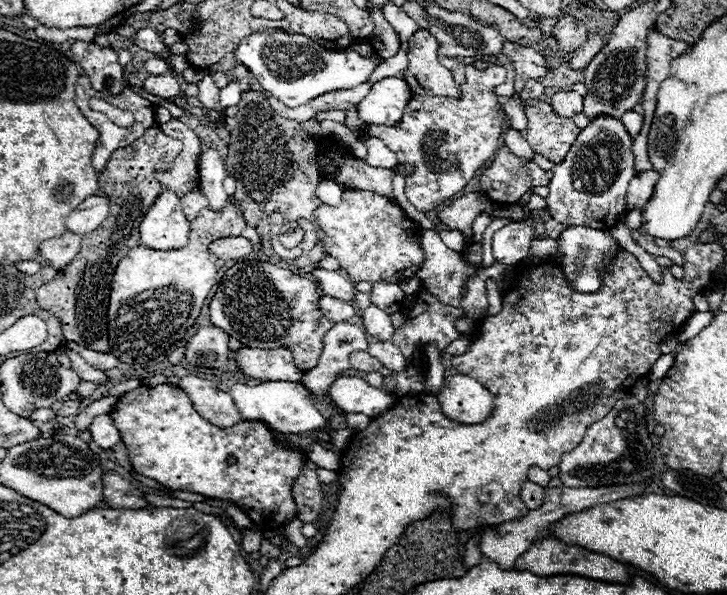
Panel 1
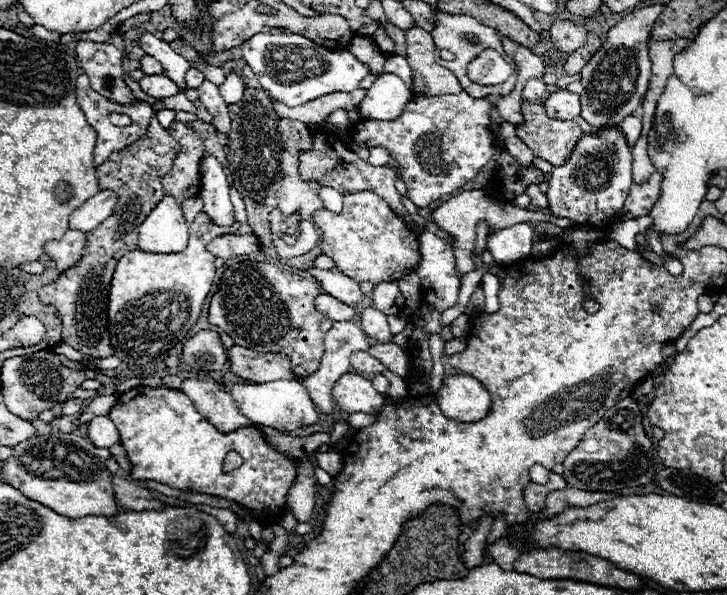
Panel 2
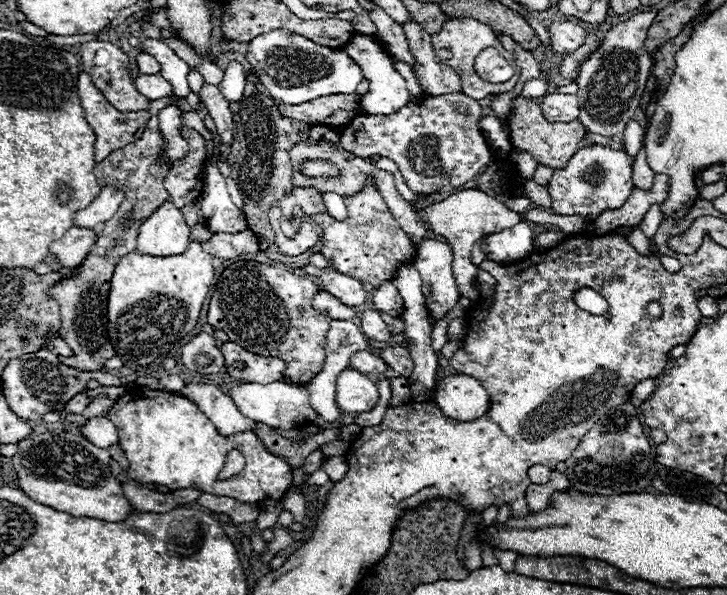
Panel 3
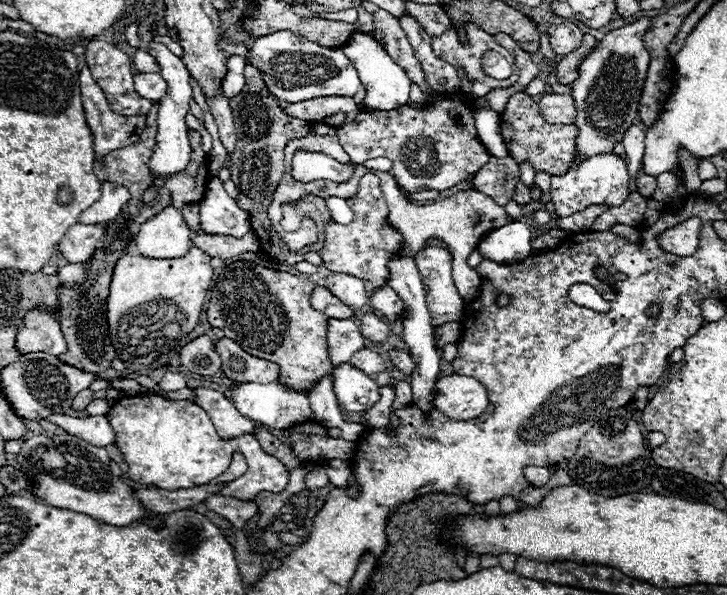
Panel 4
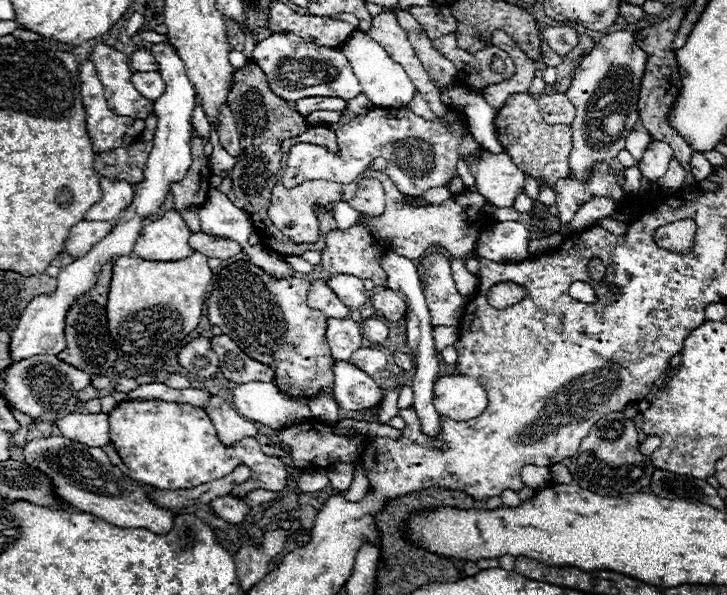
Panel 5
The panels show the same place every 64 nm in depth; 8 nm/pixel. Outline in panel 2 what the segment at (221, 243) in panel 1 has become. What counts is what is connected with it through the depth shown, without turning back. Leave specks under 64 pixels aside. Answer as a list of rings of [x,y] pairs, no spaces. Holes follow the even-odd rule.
[[[222,234],[216,236],[206,250],[210,254],[214,254],[216,258],[224,258],[224,260],[232,260],[236,256],[242,254],[252,254],[258,250],[258,240],[254,234]]]

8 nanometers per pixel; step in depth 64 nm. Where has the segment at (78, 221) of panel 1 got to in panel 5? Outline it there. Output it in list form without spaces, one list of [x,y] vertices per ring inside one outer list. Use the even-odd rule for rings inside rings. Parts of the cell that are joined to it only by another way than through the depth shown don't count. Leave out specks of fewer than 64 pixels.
[[[100,176],[100,188],[102,188],[102,200],[96,202],[88,212],[86,220],[110,220],[114,222],[120,212],[132,202],[134,188],[128,182],[118,182],[118,180],[108,180]]]

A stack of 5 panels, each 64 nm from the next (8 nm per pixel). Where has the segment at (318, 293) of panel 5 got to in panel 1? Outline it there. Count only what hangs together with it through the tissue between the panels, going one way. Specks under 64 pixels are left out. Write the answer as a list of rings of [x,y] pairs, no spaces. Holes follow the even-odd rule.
[[[322,296],[318,304],[320,304],[322,314],[326,318],[330,318],[330,322],[346,322],[346,320],[350,320],[356,314],[356,310],[348,302],[336,300],[332,296]]]

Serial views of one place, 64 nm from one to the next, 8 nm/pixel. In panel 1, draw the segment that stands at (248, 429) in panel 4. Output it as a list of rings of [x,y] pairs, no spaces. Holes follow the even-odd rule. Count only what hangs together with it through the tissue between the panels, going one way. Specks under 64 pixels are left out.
[[[184,376],[180,378],[178,388],[186,390],[194,408],[208,422],[214,422],[216,426],[222,426],[222,428],[230,428],[238,422],[244,422],[244,418],[236,410],[236,404],[232,402],[232,396],[228,392],[212,388],[208,380],[202,380],[196,376]]]

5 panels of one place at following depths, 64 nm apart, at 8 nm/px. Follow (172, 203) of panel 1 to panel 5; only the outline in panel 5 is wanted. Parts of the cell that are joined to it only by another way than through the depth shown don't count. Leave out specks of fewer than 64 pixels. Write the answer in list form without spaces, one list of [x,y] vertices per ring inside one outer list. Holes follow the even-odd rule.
[[[176,210],[144,226],[142,238],[134,246],[134,254],[150,262],[174,262],[188,258],[194,250],[188,246],[190,230]]]

